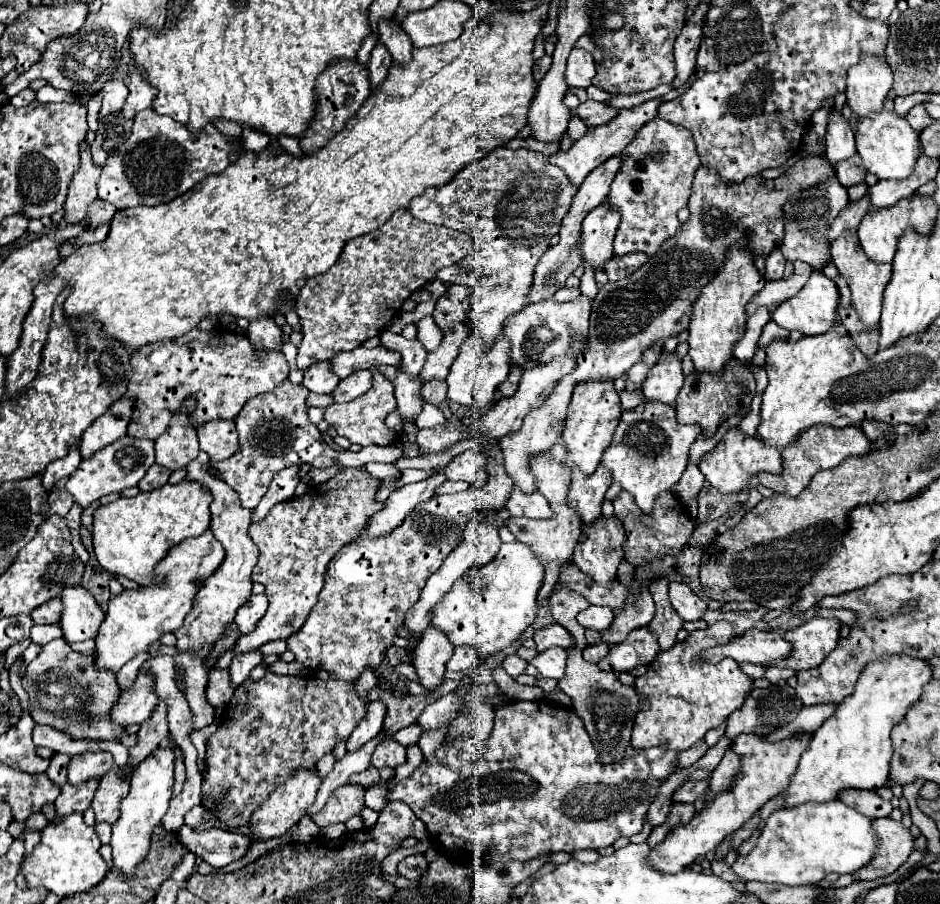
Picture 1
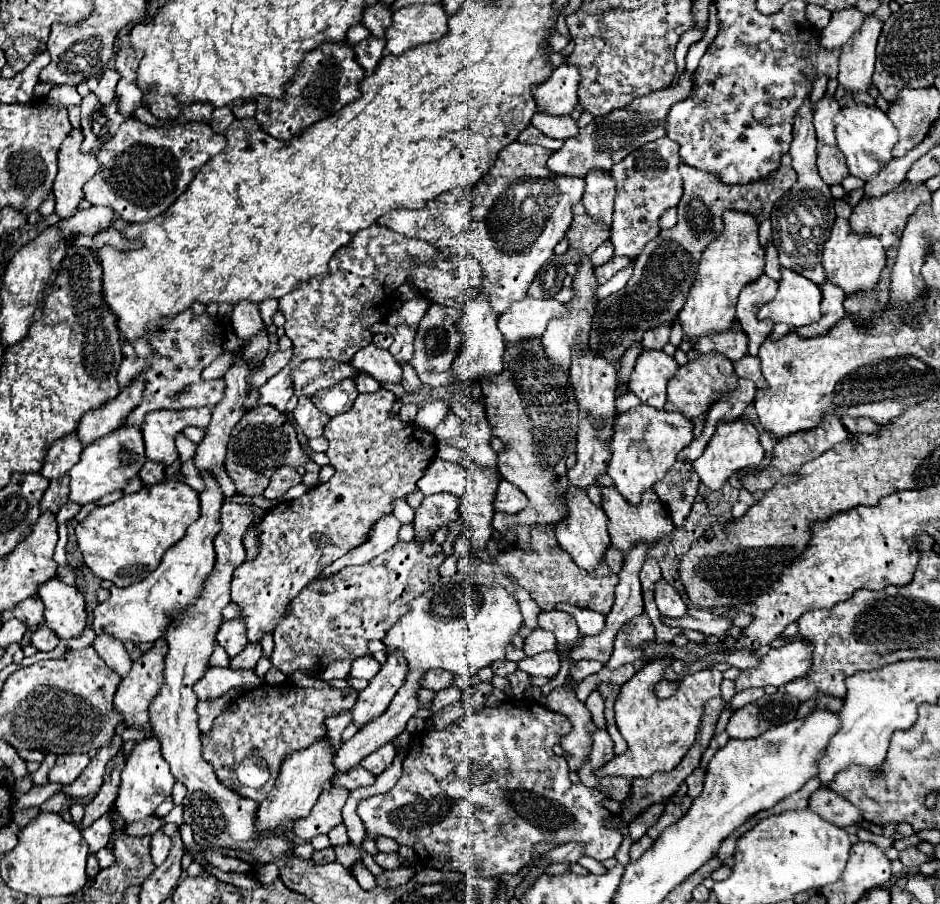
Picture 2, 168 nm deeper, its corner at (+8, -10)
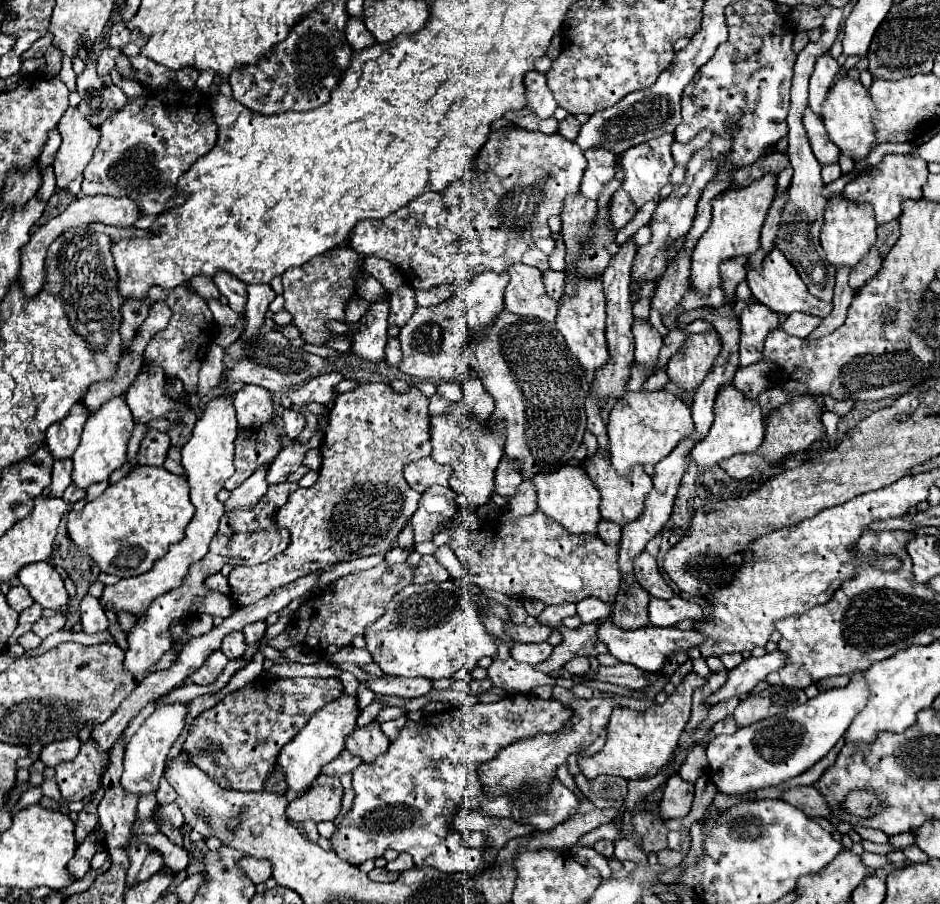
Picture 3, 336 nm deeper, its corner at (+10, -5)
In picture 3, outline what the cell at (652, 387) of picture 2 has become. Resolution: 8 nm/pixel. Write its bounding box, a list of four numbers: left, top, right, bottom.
[633,321,663,373]

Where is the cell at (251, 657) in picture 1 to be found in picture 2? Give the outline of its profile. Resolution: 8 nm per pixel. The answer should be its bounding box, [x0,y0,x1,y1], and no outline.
[229,642,263,668]

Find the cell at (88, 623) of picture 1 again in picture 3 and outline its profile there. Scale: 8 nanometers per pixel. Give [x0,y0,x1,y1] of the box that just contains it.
[17,563,69,617]

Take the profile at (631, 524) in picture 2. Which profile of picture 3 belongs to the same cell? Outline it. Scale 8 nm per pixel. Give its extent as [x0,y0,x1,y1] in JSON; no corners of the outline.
[585,451,653,527]

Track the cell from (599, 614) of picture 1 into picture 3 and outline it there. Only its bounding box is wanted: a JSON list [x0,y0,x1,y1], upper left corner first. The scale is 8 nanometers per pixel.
[577,599,611,623]

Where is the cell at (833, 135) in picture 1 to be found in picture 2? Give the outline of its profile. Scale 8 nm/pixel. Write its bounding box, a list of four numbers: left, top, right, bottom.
[813,92,839,144]

